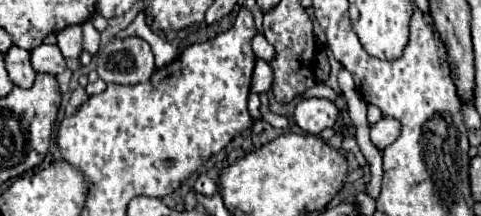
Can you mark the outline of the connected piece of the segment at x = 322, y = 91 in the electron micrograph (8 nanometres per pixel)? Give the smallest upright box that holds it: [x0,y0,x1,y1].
[305,83,339,101]

